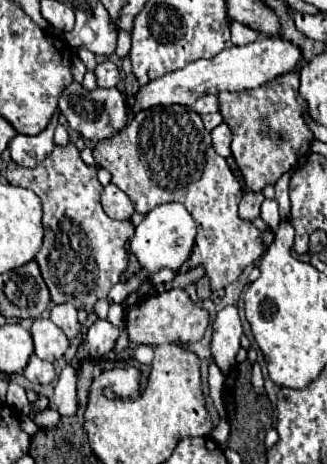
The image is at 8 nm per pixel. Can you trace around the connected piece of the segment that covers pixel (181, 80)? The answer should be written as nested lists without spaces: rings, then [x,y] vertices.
[[[261,37],[249,45],[243,47],[229,47],[223,49],[213,59],[199,59],[189,63],[183,69],[171,71],[163,77],[157,77],[155,81],[149,81],[147,85],[139,87],[137,95],[127,99],[129,113],[137,113],[141,109],[151,109],[157,105],[185,105],[191,107],[199,97],[203,95],[217,95],[221,91],[245,91],[255,89],[277,75],[283,75],[291,71],[301,59],[299,47],[295,47],[287,39],[273,39],[273,37]]]

